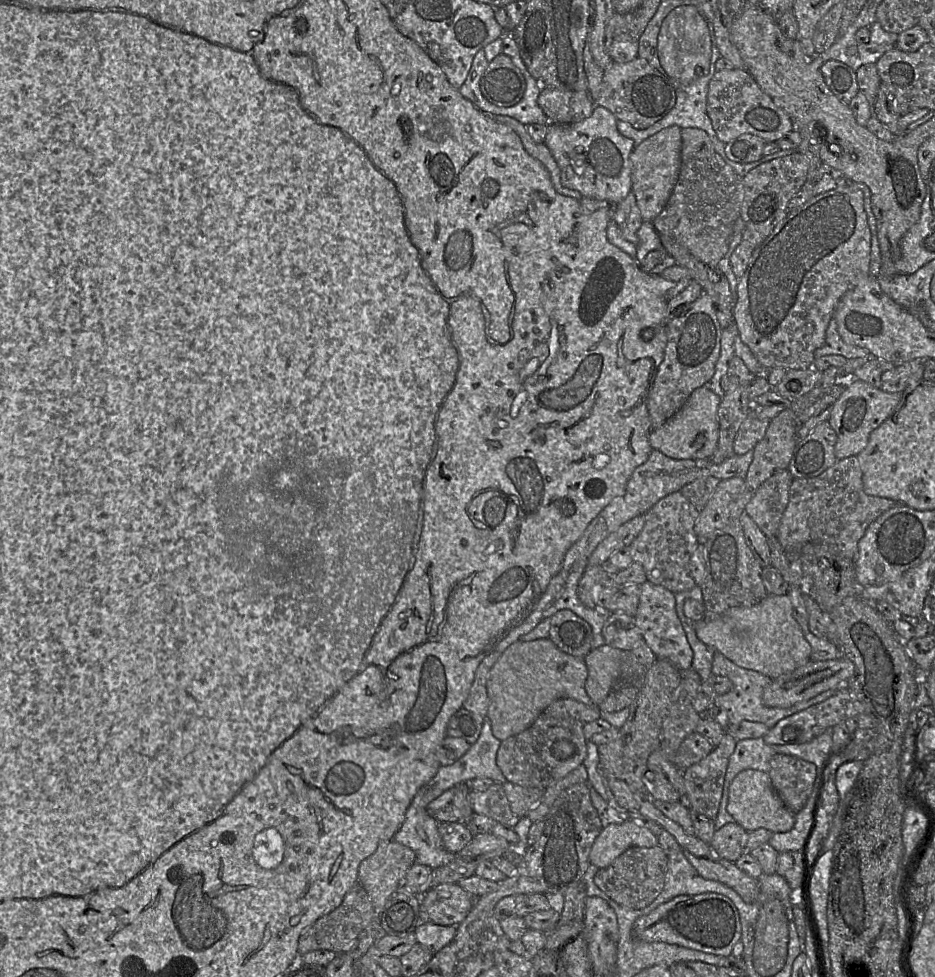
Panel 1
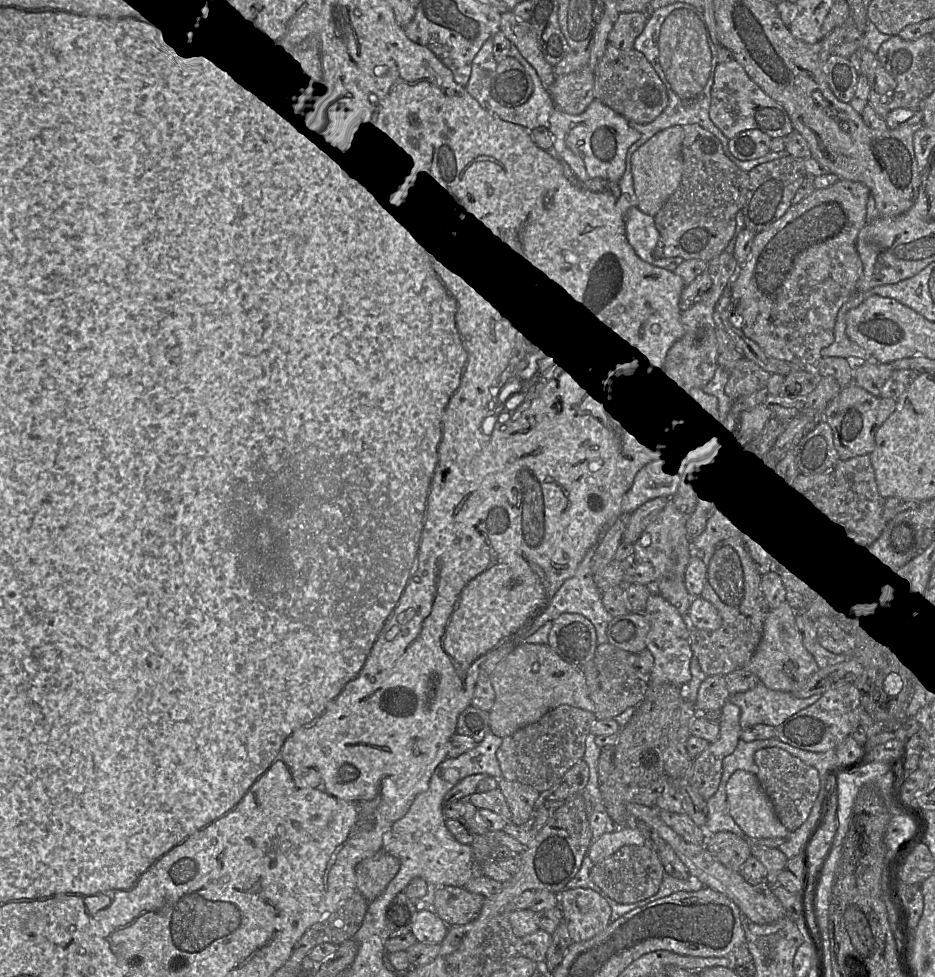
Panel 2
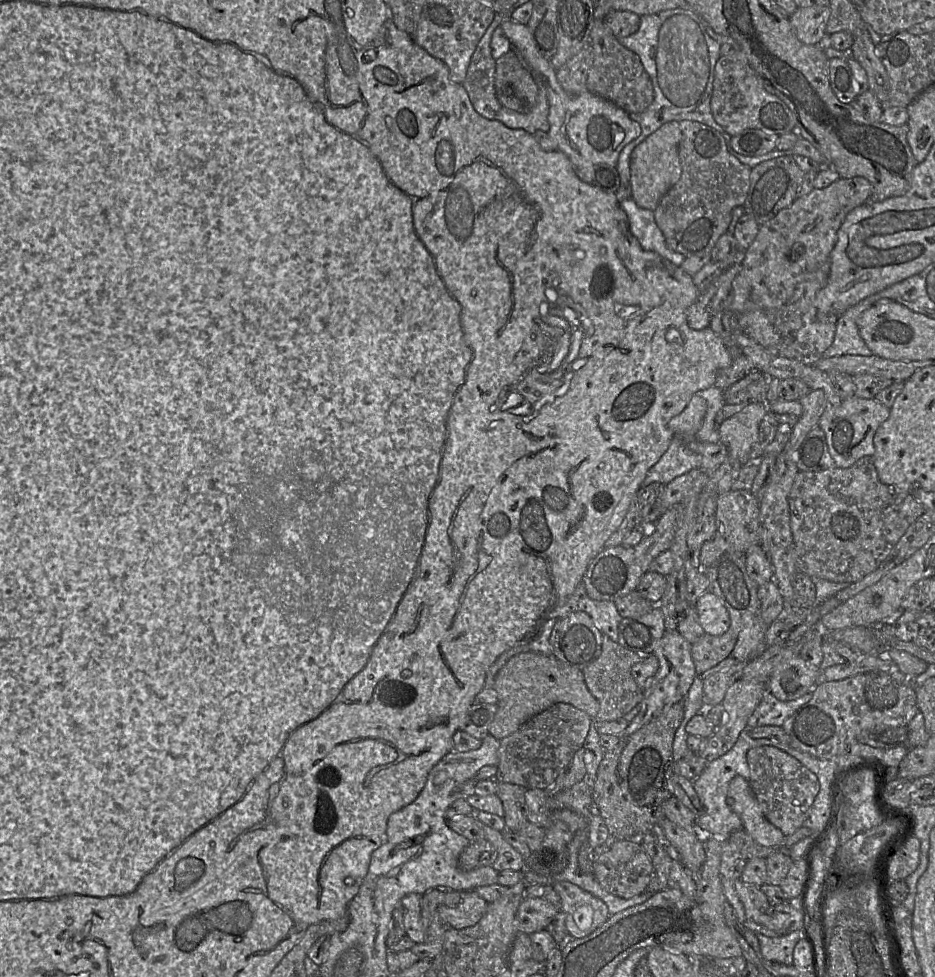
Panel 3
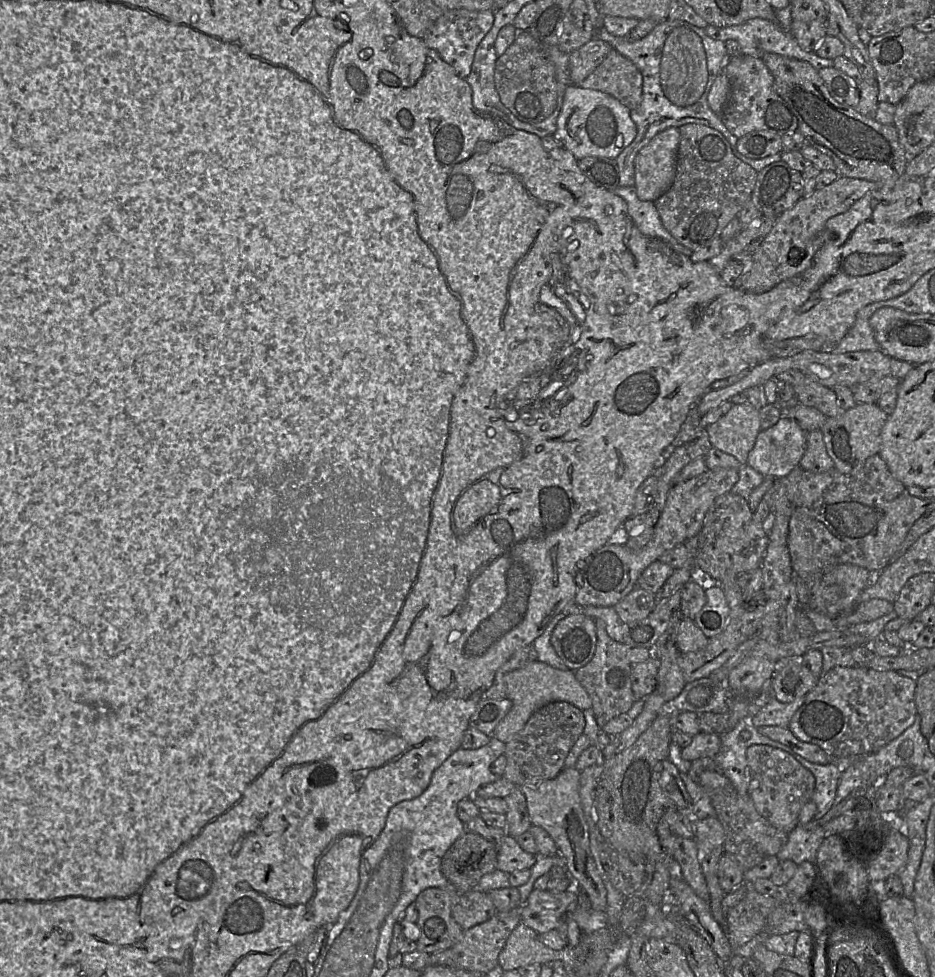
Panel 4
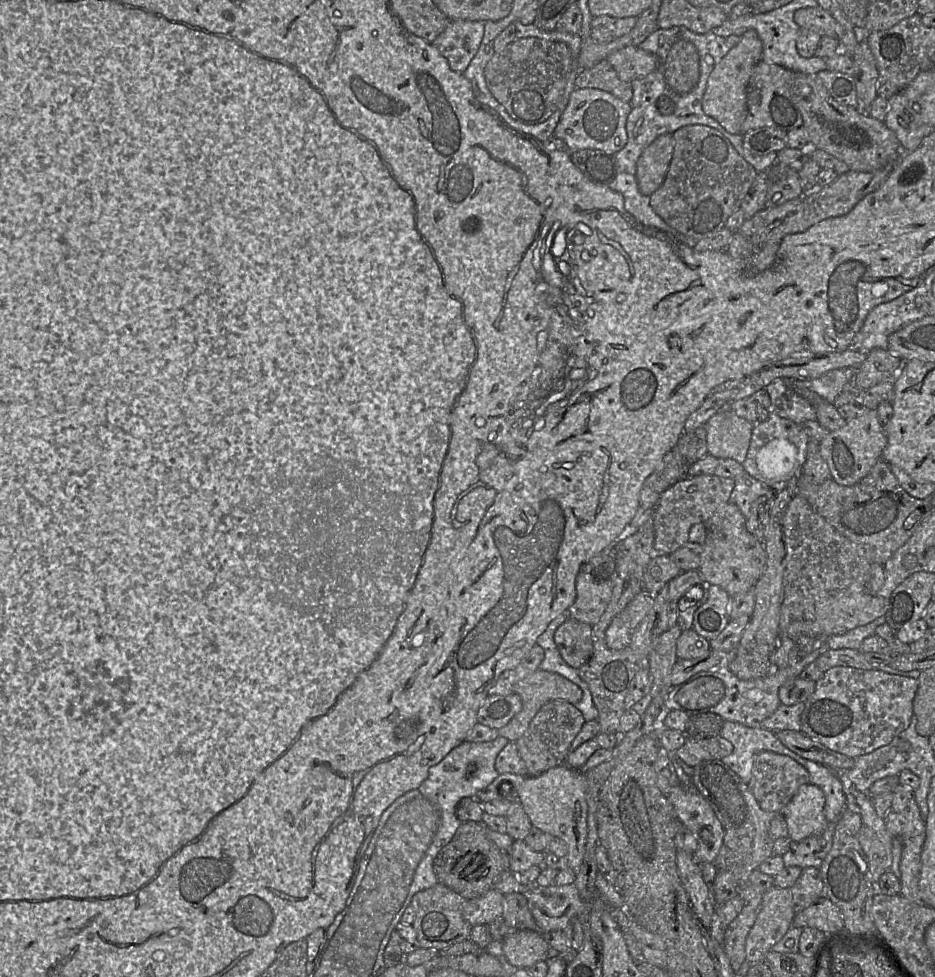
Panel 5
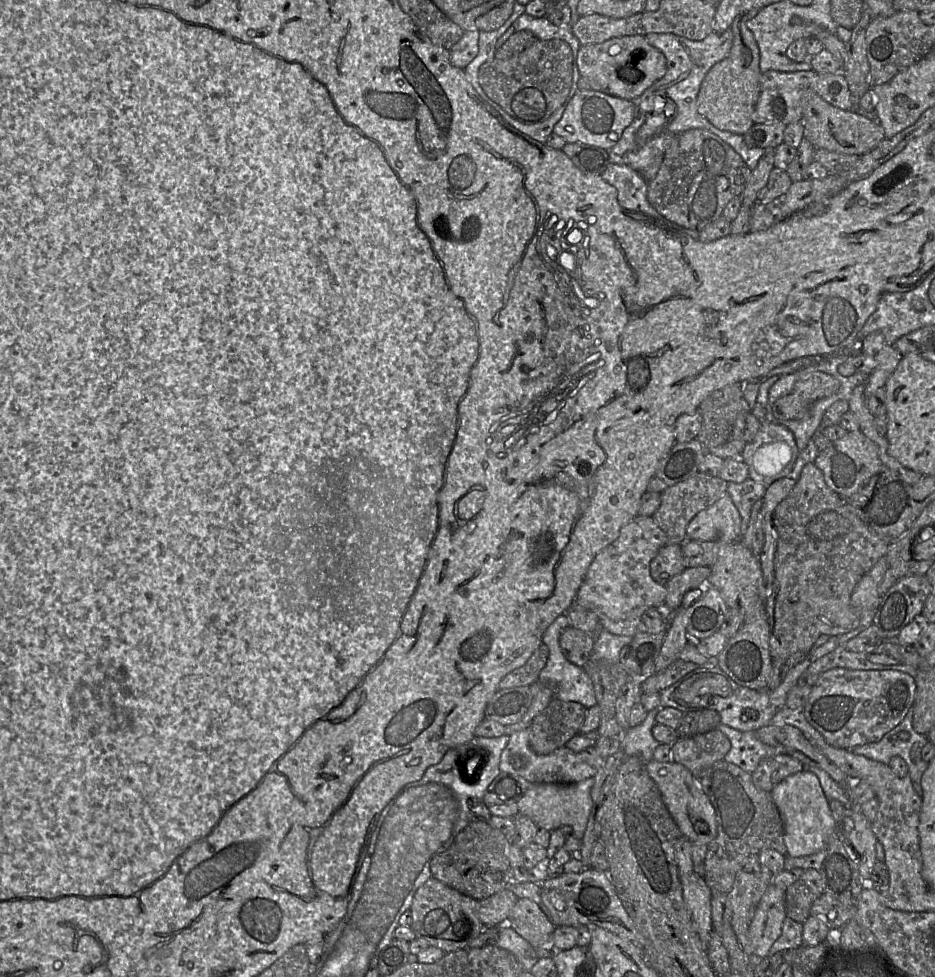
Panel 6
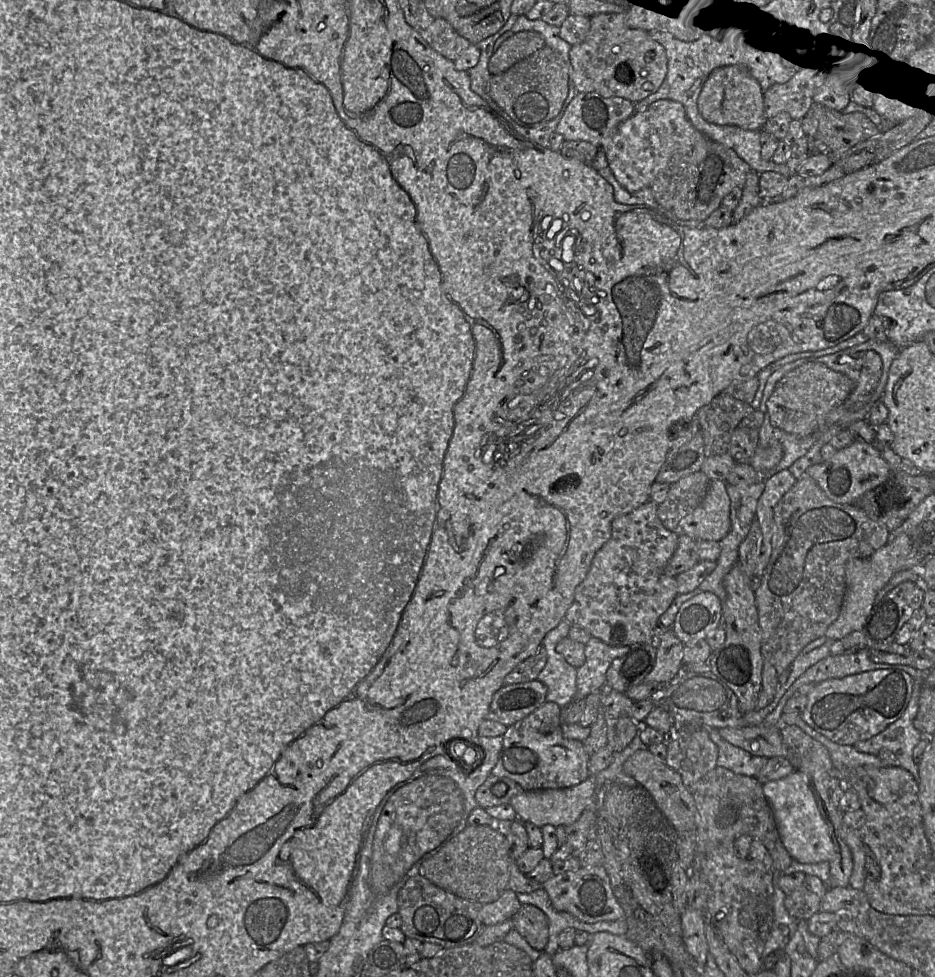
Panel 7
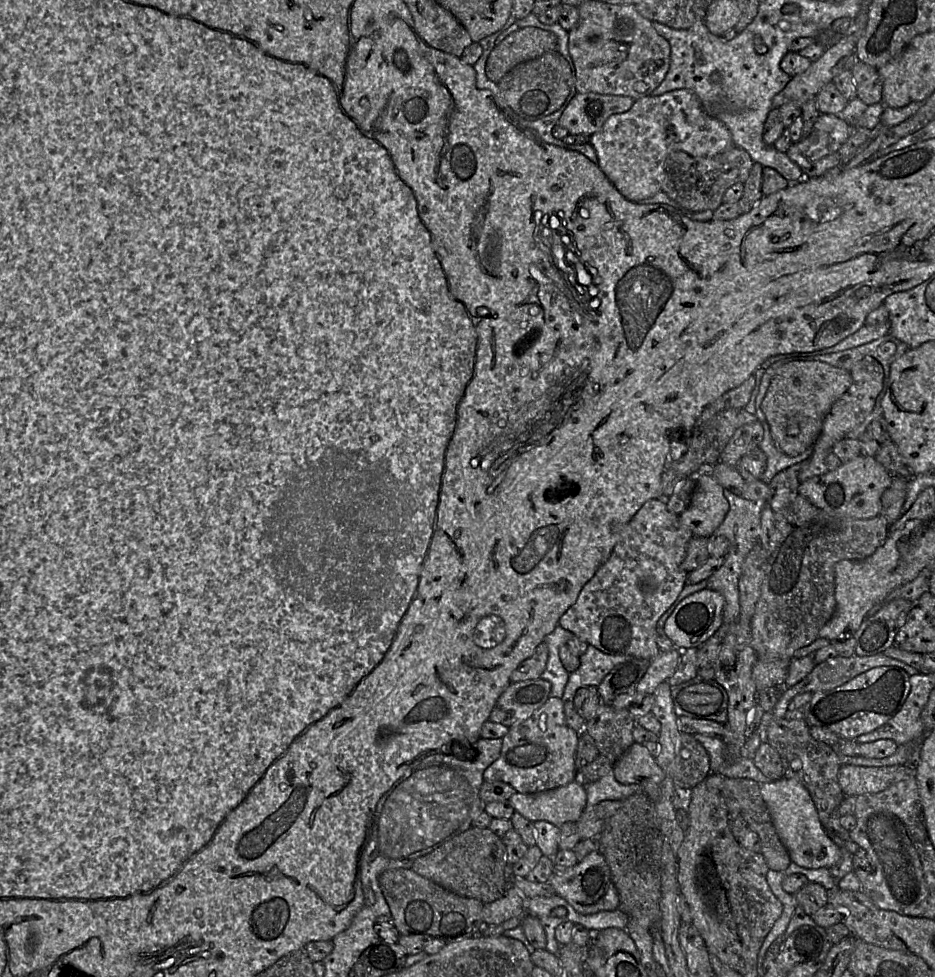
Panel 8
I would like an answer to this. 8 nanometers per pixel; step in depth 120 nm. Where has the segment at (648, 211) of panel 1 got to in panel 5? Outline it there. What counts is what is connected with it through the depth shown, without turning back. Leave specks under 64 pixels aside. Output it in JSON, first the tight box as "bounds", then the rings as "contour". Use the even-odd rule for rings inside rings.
{"bounds":[636,134,673,196],"contour":[[[672,134],[658,136],[640,155],[636,180],[643,195],[650,196],[664,182],[673,155]]]}

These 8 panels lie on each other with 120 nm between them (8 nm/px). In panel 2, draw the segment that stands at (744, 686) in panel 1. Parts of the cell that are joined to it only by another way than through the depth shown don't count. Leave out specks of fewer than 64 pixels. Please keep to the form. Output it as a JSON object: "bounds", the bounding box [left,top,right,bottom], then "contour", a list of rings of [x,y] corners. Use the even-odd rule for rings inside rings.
{"bounds":[729,682,815,729],"contour":[[[759,682],[752,689],[730,695],[729,701],[741,710],[742,729],[756,724],[777,727],[788,717],[808,707],[802,701],[815,695],[799,698],[792,693],[772,690]]]}

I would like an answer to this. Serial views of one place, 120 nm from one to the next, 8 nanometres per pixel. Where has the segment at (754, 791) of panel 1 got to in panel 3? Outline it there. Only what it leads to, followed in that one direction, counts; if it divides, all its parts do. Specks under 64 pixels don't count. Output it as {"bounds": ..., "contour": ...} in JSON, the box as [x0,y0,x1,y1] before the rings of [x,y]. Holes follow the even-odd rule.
{"bounds":[727,775,785,847],"contour":[[[737,775],[730,781],[727,804],[756,842],[763,846],[781,847],[785,835],[766,819],[748,780]]]}

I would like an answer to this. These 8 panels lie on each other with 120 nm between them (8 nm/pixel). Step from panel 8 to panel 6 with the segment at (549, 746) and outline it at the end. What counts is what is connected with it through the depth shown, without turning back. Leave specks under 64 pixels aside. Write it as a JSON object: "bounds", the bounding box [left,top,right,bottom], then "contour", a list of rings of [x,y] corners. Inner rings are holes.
{"bounds":[500,728,606,784],"contour":[[[530,728],[509,735],[508,743],[500,755],[500,771],[521,776],[530,783],[571,784],[593,777],[606,759],[601,757],[594,747],[589,747],[581,752],[574,752],[563,746],[550,754],[539,755],[530,748],[529,735]]]}

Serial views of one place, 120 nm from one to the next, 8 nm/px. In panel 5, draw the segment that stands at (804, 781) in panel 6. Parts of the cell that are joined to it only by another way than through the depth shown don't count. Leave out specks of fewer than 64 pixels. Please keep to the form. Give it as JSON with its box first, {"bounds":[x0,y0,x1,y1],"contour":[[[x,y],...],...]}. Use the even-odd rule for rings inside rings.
{"bounds":[782,782,826,842],"contour":[[[809,782],[799,788],[782,811],[792,841],[799,842],[826,829],[824,805],[825,795],[818,786]]]}

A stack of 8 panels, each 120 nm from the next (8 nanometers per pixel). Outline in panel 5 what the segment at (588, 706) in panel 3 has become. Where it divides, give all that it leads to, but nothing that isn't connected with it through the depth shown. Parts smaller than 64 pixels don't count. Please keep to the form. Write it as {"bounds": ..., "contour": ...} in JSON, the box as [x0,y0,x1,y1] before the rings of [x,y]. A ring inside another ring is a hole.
{"bounds":[498,669,583,742],"contour":[[[537,669],[518,681],[513,687],[513,692],[520,696],[522,709],[509,721],[508,724],[498,729],[498,736],[505,737],[508,741],[512,742],[515,742],[524,734],[536,713],[547,702],[551,700],[566,700],[571,704],[576,704],[581,700],[583,695],[580,687],[572,681],[560,674],[543,671],[541,669]]]}

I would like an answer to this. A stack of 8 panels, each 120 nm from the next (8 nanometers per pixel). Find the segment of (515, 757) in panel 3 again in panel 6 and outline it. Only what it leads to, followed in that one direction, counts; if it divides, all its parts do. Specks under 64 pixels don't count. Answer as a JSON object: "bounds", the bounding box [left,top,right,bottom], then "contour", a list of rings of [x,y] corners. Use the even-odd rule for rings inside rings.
{"bounds":[531,698,586,755],"contour":[[[553,698],[531,722],[531,750],[539,755],[547,755],[565,746],[579,733],[586,710],[580,703]]]}

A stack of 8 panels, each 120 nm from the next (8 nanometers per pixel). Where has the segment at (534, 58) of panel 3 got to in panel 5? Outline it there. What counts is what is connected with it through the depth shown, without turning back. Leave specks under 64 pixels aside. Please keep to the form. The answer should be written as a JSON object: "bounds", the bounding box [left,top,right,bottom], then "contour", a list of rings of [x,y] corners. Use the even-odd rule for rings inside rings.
{"bounds":[553,88,630,155],"contour":[[[576,88],[570,94],[568,105],[553,135],[565,142],[569,152],[592,149],[615,155],[627,143],[626,122],[630,111],[629,102],[624,102],[606,91]]]}

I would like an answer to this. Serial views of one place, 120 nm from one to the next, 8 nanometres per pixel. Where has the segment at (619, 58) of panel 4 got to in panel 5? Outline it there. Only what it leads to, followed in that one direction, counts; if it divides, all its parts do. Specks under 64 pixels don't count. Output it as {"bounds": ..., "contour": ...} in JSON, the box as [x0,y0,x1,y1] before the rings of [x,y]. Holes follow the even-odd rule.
{"bounds":[575,59,633,102],"contour":[[[606,59],[592,68],[581,70],[576,76],[575,87],[603,90],[624,102],[630,102],[633,96],[632,84],[620,80],[617,72]]]}

